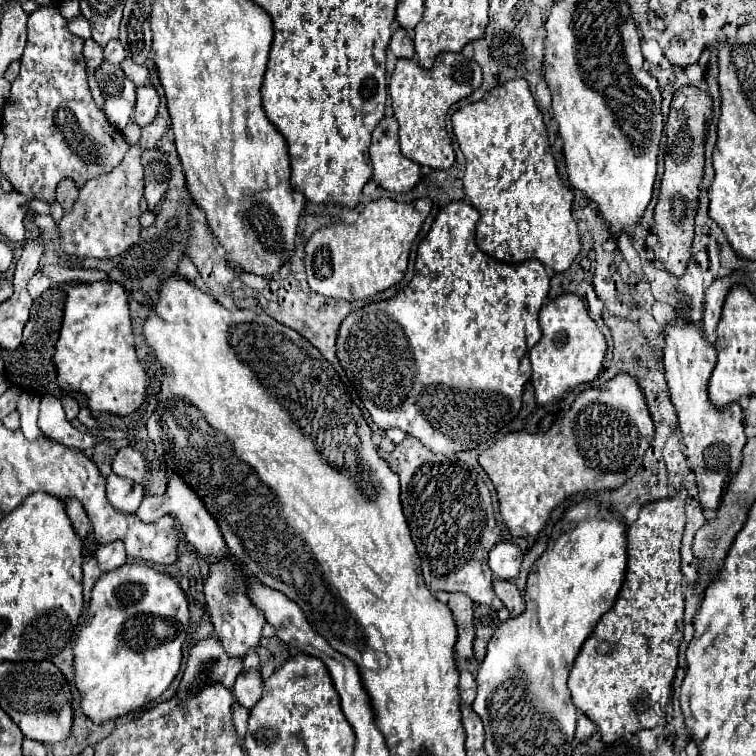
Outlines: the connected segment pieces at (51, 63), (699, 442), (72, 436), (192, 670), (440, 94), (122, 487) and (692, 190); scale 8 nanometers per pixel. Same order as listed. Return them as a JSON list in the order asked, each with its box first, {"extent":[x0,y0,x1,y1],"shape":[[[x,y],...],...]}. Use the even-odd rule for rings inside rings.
[{"extent":[1,6,129,204],"shape":[[[41,6],[29,16],[29,38],[21,56],[21,72],[11,84],[11,96],[5,102],[1,130],[5,144],[1,148],[1,168],[19,194],[27,198],[39,198],[47,204],[55,202],[57,184],[71,178],[81,188],[91,178],[109,174],[115,170],[129,150],[129,144],[117,130],[107,126],[105,114],[97,108],[87,86],[87,70],[83,58],[83,38],[75,36],[67,28],[67,20],[53,6]]]},{"extent":[663,322,747,510],"shape":[[[673,322],[667,324],[665,330],[665,348],[663,348],[663,362],[665,362],[665,378],[669,384],[671,402],[679,416],[679,428],[683,432],[683,442],[687,450],[687,458],[691,470],[697,476],[699,488],[699,502],[703,508],[715,510],[727,488],[727,482],[735,476],[741,450],[747,442],[743,432],[743,410],[739,402],[733,402],[725,408],[715,408],[709,400],[709,378],[717,362],[715,348],[703,338],[701,330],[687,322]]]},{"extent":[39,396,97,450],"shape":[[[45,396],[41,398],[41,412],[39,412],[39,428],[43,434],[63,446],[77,448],[77,450],[87,450],[97,444],[97,438],[89,432],[79,432],[73,428],[65,414],[59,398],[55,396]]]},{"extent":[177,638,243,696],"shape":[[[205,638],[189,650],[187,668],[179,684],[177,696],[195,694],[199,688],[211,682],[221,682],[233,688],[235,678],[243,670],[243,658],[233,658],[225,652],[217,638]]]},{"extent":[387,52,481,170],"shape":[[[443,52],[431,70],[421,68],[415,60],[397,60],[387,90],[399,124],[401,152],[421,166],[439,170],[451,168],[455,162],[455,150],[445,128],[447,112],[455,102],[467,98],[475,88],[479,88],[481,80],[479,64],[475,64],[475,60],[467,60],[463,54]]]},{"extent":[107,472,145,514],"shape":[[[113,472],[109,474],[109,478],[107,478],[107,498],[117,510],[123,510],[125,514],[135,514],[143,496],[145,496],[145,492],[137,482],[133,484],[129,478],[121,478]]]},{"extent":[653,86,713,276],"shape":[[[683,86],[675,90],[671,110],[667,118],[667,150],[665,150],[665,172],[659,186],[657,204],[653,210],[653,232],[659,240],[655,246],[655,260],[673,276],[683,276],[691,258],[693,242],[693,218],[697,212],[699,184],[703,178],[703,144],[705,144],[705,122],[713,116],[711,96],[695,86]]]}]

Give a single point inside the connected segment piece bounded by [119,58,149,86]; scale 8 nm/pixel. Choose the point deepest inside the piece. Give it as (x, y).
(137, 74)

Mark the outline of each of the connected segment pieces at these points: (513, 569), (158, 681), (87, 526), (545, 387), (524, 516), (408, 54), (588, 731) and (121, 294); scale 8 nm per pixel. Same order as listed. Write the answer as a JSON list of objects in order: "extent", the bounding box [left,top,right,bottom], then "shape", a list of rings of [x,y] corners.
[{"extent":[489,542,523,580],"shape":[[[499,542],[491,552],[489,552],[489,566],[491,572],[497,578],[503,580],[515,580],[519,576],[523,552],[517,544],[513,542]]]},{"extent":[73,564,189,724],"shape":[[[125,564],[117,570],[101,574],[91,592],[91,602],[87,610],[87,618],[79,628],[79,638],[75,640],[73,652],[73,676],[75,686],[81,694],[81,712],[95,724],[103,724],[107,720],[125,716],[149,700],[159,698],[181,666],[181,648],[189,634],[189,610],[187,598],[179,584],[149,566],[141,564]]]},{"extent":[65,498,91,538],"shape":[[[71,498],[71,500],[65,502],[65,510],[67,510],[67,516],[69,516],[73,528],[75,528],[75,534],[79,534],[79,538],[85,538],[87,532],[91,530],[91,522],[89,522],[89,518],[87,518],[81,502],[75,500],[75,498]]]},{"extent":[531,294,605,406],"shape":[[[561,294],[559,298],[547,302],[539,312],[539,324],[543,336],[539,344],[531,350],[533,364],[533,388],[539,406],[561,398],[565,392],[575,390],[583,382],[593,382],[603,370],[605,358],[605,338],[597,324],[591,320],[587,306],[575,294]]]},{"extent":[479,372,653,538],"shape":[[[619,372],[605,382],[603,390],[587,388],[577,396],[569,412],[565,412],[545,434],[529,434],[525,430],[503,436],[495,446],[479,456],[479,464],[495,484],[503,522],[515,538],[537,538],[549,514],[569,496],[579,492],[613,490],[625,484],[643,462],[643,454],[653,438],[653,420],[645,400],[645,392],[637,378]]]},{"extent":[387,28,415,58],"shape":[[[395,28],[395,32],[393,32],[391,42],[389,42],[387,48],[389,48],[389,52],[395,58],[413,58],[415,56],[411,34],[407,30],[403,30],[403,28]]]},{"extent":[575,714,595,742],"shape":[[[579,714],[575,740],[577,740],[577,742],[587,742],[587,740],[589,740],[589,736],[591,736],[593,732],[595,732],[595,724],[593,724],[585,714]]]},{"extent":[55,282,147,416],"shape":[[[119,282],[61,284],[65,292],[65,316],[55,346],[59,386],[83,392],[93,412],[127,416],[135,412],[147,394],[147,372],[135,354],[127,292]]]}]

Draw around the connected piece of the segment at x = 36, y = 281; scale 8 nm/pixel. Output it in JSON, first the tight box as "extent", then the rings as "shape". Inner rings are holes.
{"extent":[27,270,51,298],"shape":[[[37,270],[35,276],[29,280],[27,290],[29,290],[29,294],[31,294],[33,298],[37,298],[37,296],[41,296],[49,286],[51,286],[51,280],[49,280],[41,270]]]}

